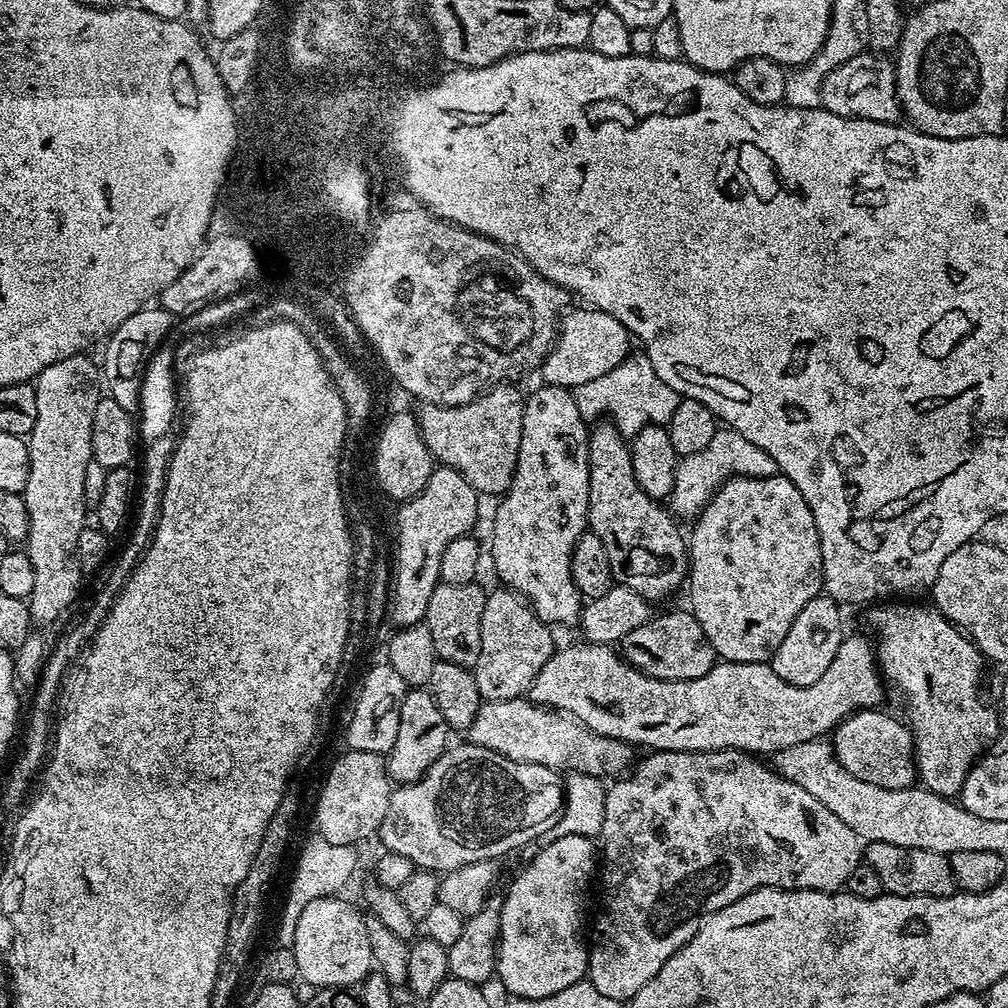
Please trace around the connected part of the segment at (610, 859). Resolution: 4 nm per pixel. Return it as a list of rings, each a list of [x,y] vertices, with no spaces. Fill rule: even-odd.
[[[726,748],[726,749],[723,749],[723,750],[721,750],[721,751],[718,751],[718,752],[661,752],[661,751],[659,751],[659,750],[656,750],[656,751],[653,751],[653,752],[652,752],[652,753],[651,753],[651,754],[648,754],[648,757],[646,757],[646,758],[645,758],[645,760],[644,760],[644,761],[642,761],[642,762],[641,762],[641,764],[640,764],[640,765],[638,765],[638,764],[639,764],[639,763],[637,763],[637,764],[636,764],[636,765],[635,765],[635,767],[633,767],[633,768],[632,768],[632,769],[631,769],[631,771],[629,771],[629,772],[628,772],[628,773],[627,773],[627,775],[625,775],[625,776],[624,776],[624,777],[623,777],[623,778],[620,778],[620,779],[617,779],[617,780],[616,780],[616,781],[615,781],[615,783],[613,783],[613,784],[616,784],[616,783],[617,783],[617,784],[616,784],[616,785],[614,785],[614,786],[613,786],[613,788],[611,788],[611,787],[609,787],[609,788],[608,788],[608,789],[607,789],[607,791],[605,791],[605,793],[604,793],[604,797],[605,797],[605,798],[606,798],[606,814],[605,814],[605,815],[604,815],[604,817],[603,817],[603,818],[602,818],[602,830],[601,830],[601,831],[600,831],[600,834],[599,834],[599,837],[598,837],[598,840],[599,840],[599,843],[600,843],[600,844],[601,844],[601,845],[602,845],[602,867],[601,867],[601,868],[600,868],[600,869],[599,869],[599,872],[598,872],[598,884],[599,884],[599,880],[600,880],[600,909],[598,909],[598,910],[597,910],[597,912],[596,912],[596,933],[594,933],[594,934],[593,934],[593,936],[592,936],[592,933],[591,933],[591,936],[590,936],[590,951],[589,951],[589,953],[588,953],[588,975],[587,975],[587,979],[588,979],[588,980],[589,980],[589,981],[590,981],[590,982],[591,982],[591,983],[592,983],[592,985],[593,985],[593,986],[594,986],[594,990],[598,990],[598,994],[602,994],[602,995],[603,995],[603,996],[605,996],[605,997],[606,997],[606,998],[614,998],[614,999],[615,999],[615,1000],[618,1000],[618,1001],[621,1001],[621,1002],[627,1002],[627,1001],[629,1001],[629,1000],[632,1000],[632,999],[633,999],[633,998],[634,998],[634,994],[635,994],[635,993],[636,993],[636,992],[637,992],[637,991],[638,991],[638,990],[642,990],[642,986],[646,986],[646,982],[650,982],[650,978],[654,978],[654,974],[658,974],[658,970],[662,970],[662,966],[666,966],[666,962],[667,962],[667,961],[668,961],[668,960],[669,960],[669,958],[670,958],[670,957],[671,957],[671,956],[672,956],[672,955],[673,955],[673,954],[675,954],[675,952],[676,952],[676,951],[677,951],[677,950],[679,950],[679,948],[681,948],[681,947],[682,947],[682,946],[686,946],[686,942],[687,942],[687,941],[688,941],[688,938],[689,938],[689,935],[690,935],[690,927],[689,927],[689,928],[688,928],[688,923],[690,923],[690,922],[691,922],[691,920],[692,920],[692,919],[694,919],[694,918],[695,918],[695,916],[700,916],[700,917],[699,917],[699,918],[704,918],[704,917],[707,917],[707,916],[708,916],[708,915],[709,915],[709,914],[711,914],[711,913],[714,913],[714,912],[720,912],[720,911],[722,911],[722,909],[723,909],[723,908],[725,908],[725,907],[726,907],[726,906],[730,906],[730,902],[738,902],[738,898],[742,898],[742,897],[743,897],[743,896],[745,896],[745,895],[746,895],[746,894],[750,894],[750,893],[751,893],[751,892],[753,892],[753,891],[754,891],[754,890],[758,890],[758,889],[759,889],[759,888],[805,888],[805,889],[806,889],[806,890],[818,890],[818,891],[819,891],[819,892],[838,892],[838,891],[841,891],[841,889],[843,889],[843,888],[844,888],[844,887],[845,887],[845,885],[847,885],[847,882],[848,882],[848,879],[849,879],[849,878],[850,878],[850,874],[854,874],[854,870],[855,870],[855,869],[856,869],[856,868],[857,868],[857,866],[859,866],[859,865],[860,865],[860,863],[861,863],[861,862],[862,862],[862,841],[861,841],[861,839],[860,839],[860,837],[858,837],[858,836],[856,836],[856,835],[855,835],[855,834],[854,834],[854,830],[850,830],[850,826],[846,826],[846,822],[842,822],[842,818],[838,818],[838,814],[830,814],[830,810],[826,810],[826,806],[822,806],[822,802],[818,802],[818,798],[813,798],[813,796],[812,796],[812,795],[810,795],[810,794],[806,794],[806,790],[802,790],[802,786],[794,786],[794,782],[790,782],[790,781],[789,781],[789,780],[783,780],[783,778],[781,778],[781,777],[780,777],[780,776],[779,776],[779,775],[778,775],[778,773],[776,773],[776,772],[775,772],[775,771],[774,771],[774,770],[773,770],[773,769],[772,769],[772,768],[771,768],[771,767],[769,767],[769,765],[768,765],[768,764],[767,764],[767,763],[764,763],[764,764],[765,764],[765,765],[764,765],[764,764],[759,764],[759,762],[758,762],[758,761],[756,761],[756,760],[759,760],[759,759],[757,759],[757,757],[756,757],[756,756],[755,756],[755,755],[752,755],[752,754],[749,754],[749,753],[746,753],[746,752],[738,752],[738,751],[736,751],[736,749],[735,749],[735,748]]]

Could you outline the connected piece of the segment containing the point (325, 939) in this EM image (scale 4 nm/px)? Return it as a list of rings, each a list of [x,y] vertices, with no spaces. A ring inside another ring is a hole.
[[[339,895],[326,896],[310,902],[298,918],[292,941],[292,956],[298,962],[299,979],[313,984],[313,989],[347,989],[359,985],[373,971],[367,922],[356,908],[351,908]]]

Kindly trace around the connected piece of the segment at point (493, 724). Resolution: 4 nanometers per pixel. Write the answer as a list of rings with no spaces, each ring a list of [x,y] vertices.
[[[527,698],[481,703],[466,736],[471,743],[500,752],[506,758],[523,764],[541,764],[553,770],[568,768],[597,778],[603,777],[603,772],[611,778],[619,777],[627,773],[633,763],[633,745],[592,732],[579,720],[563,712],[537,706]]]

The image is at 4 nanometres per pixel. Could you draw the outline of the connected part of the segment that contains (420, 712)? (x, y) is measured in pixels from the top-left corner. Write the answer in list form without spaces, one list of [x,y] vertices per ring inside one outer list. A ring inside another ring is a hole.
[[[424,688],[405,691],[402,710],[398,714],[398,738],[394,738],[394,746],[386,754],[388,778],[393,785],[412,784],[424,777],[426,770],[430,770],[430,766],[434,766],[436,759],[449,747],[448,736],[448,723],[442,718],[432,693]]]

